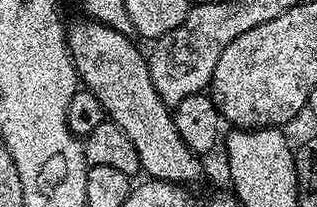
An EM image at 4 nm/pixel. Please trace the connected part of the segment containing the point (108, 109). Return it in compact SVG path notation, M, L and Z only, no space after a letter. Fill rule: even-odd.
M82 17L67 27L67 48L75 66L78 82L97 97L104 116L116 123L133 141L139 166L152 179L192 185L203 175L204 160L194 155L177 133L172 108L161 101L149 73L148 56L139 52L136 40L98 19Z

